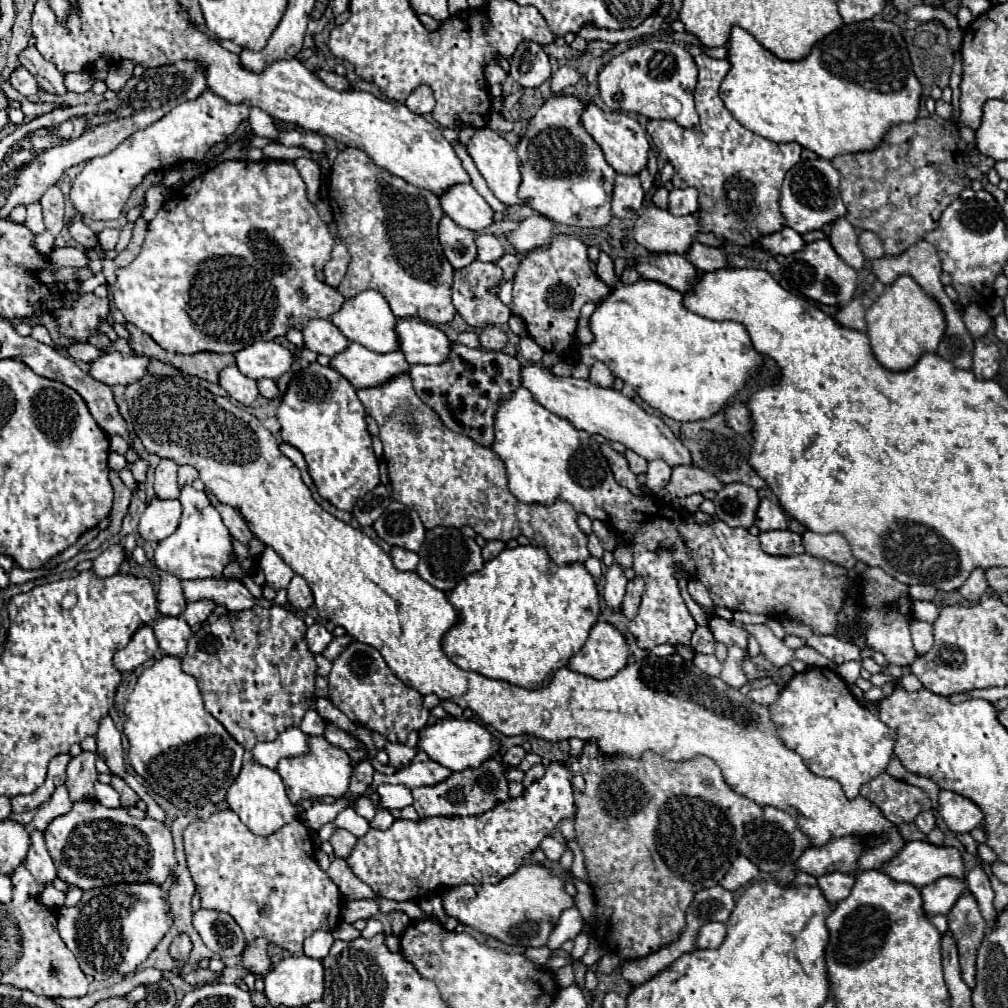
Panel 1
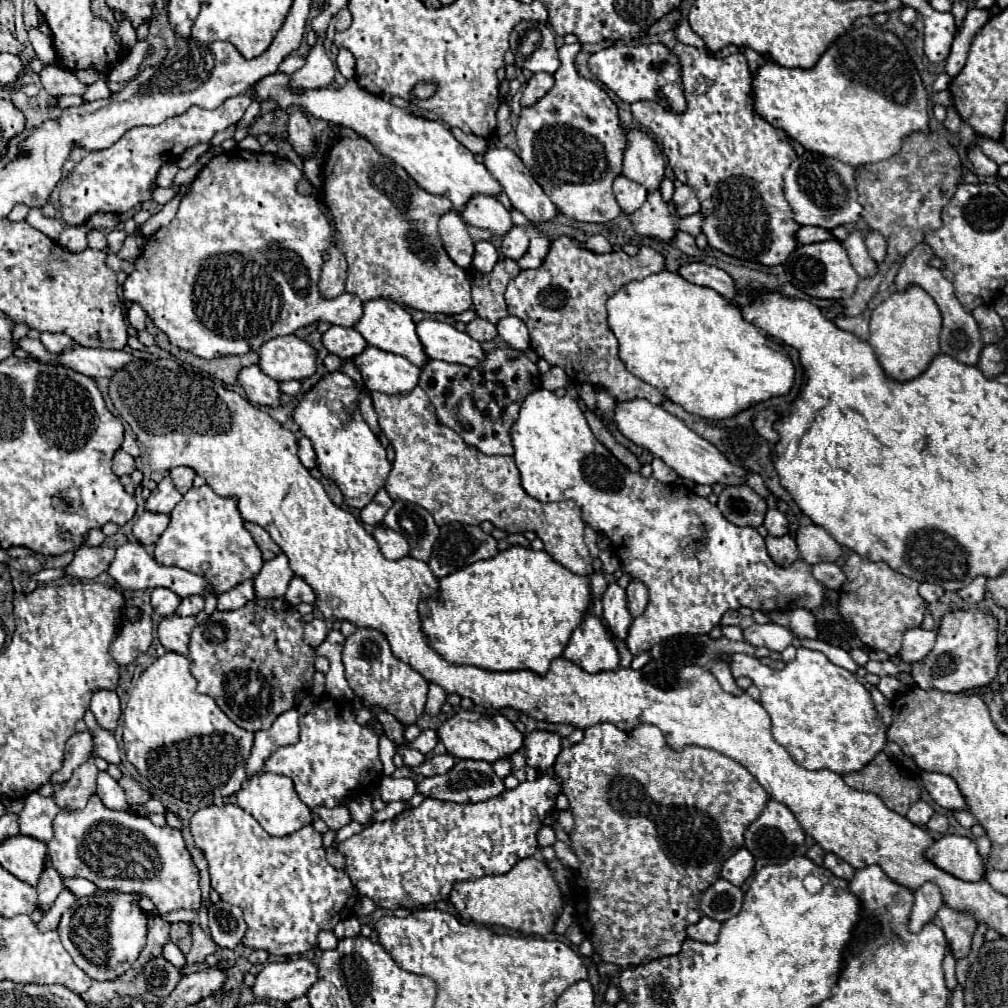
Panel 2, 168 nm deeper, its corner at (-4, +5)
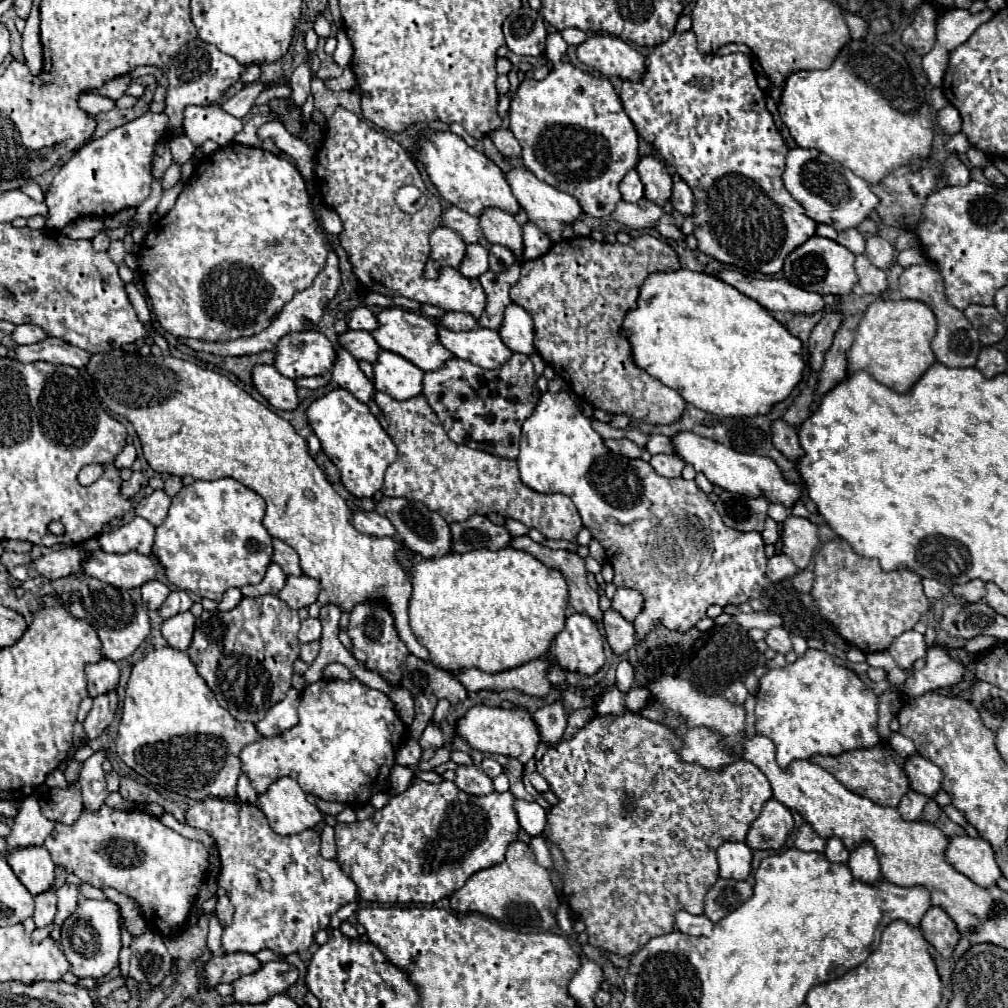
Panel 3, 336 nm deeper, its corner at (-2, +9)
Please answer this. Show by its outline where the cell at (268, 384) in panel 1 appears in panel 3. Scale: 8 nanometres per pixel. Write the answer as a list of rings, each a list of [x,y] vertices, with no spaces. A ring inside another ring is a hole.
[[[303,377],[303,379],[297,379],[295,381],[299,387],[307,387],[307,389],[319,389],[319,387],[325,387],[331,383],[331,379],[327,377]]]

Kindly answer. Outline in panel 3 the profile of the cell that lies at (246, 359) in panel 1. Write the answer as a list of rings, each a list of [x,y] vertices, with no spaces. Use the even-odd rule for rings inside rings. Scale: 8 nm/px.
[[[319,331],[285,335],[275,347],[275,353],[275,369],[289,379],[323,375],[337,359],[331,341]]]

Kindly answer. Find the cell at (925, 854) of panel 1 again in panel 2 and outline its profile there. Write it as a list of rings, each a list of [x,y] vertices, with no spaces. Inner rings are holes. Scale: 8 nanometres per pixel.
[[[943,835],[927,847],[925,857],[941,871],[963,881],[981,881],[985,875],[985,865],[969,837]]]

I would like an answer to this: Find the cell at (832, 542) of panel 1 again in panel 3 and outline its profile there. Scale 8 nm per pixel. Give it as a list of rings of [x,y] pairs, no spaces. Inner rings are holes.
[[[789,515],[783,521],[781,529],[781,543],[783,543],[783,553],[791,557],[791,561],[799,567],[805,569],[811,561],[813,551],[819,545],[819,535],[817,535],[817,525],[813,525],[805,517],[793,517]]]

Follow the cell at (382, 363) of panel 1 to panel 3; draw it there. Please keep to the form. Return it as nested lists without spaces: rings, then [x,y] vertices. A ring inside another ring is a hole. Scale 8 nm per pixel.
[[[381,351],[377,363],[373,365],[373,373],[375,373],[375,381],[373,381],[375,389],[387,393],[397,401],[417,397],[423,393],[425,373],[397,353]]]

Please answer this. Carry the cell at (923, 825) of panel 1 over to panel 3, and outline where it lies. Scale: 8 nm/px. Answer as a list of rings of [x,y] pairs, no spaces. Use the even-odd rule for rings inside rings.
[[[907,791],[901,797],[901,801],[897,805],[897,811],[901,813],[901,817],[905,821],[917,821],[917,819],[921,819],[921,813],[923,813],[923,807],[925,807],[927,801],[929,801],[927,795],[917,793],[917,791]]]

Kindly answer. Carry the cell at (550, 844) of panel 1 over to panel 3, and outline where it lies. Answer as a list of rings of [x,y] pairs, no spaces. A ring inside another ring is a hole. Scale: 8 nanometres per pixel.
[[[515,799],[513,801],[519,825],[533,837],[541,837],[543,835],[543,827],[545,827],[545,809],[535,803],[535,801],[523,801],[523,799]]]

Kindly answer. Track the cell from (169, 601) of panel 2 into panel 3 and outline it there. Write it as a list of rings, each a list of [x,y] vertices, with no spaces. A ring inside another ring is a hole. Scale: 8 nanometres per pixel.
[[[157,579],[147,581],[145,585],[141,585],[141,597],[143,597],[145,605],[153,611],[157,611],[163,605],[167,595],[169,595],[169,587],[165,583],[157,581]]]

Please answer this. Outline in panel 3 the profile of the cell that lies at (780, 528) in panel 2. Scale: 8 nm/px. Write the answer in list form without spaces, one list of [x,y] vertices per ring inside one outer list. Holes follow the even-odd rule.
[[[767,517],[767,521],[765,521],[765,529],[763,529],[761,537],[763,537],[765,545],[775,545],[779,541],[779,525],[771,517]]]

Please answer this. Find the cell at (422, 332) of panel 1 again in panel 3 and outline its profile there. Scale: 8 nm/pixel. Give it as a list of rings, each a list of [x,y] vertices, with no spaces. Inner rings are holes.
[[[439,327],[439,341],[455,357],[467,359],[483,369],[499,369],[513,355],[513,351],[501,341],[499,331],[485,327],[459,333]]]

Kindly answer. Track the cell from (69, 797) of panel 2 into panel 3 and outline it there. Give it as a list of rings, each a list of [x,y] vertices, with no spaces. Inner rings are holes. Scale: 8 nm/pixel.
[[[75,781],[69,789],[49,789],[39,797],[41,811],[55,823],[73,825],[83,811],[79,783]]]

